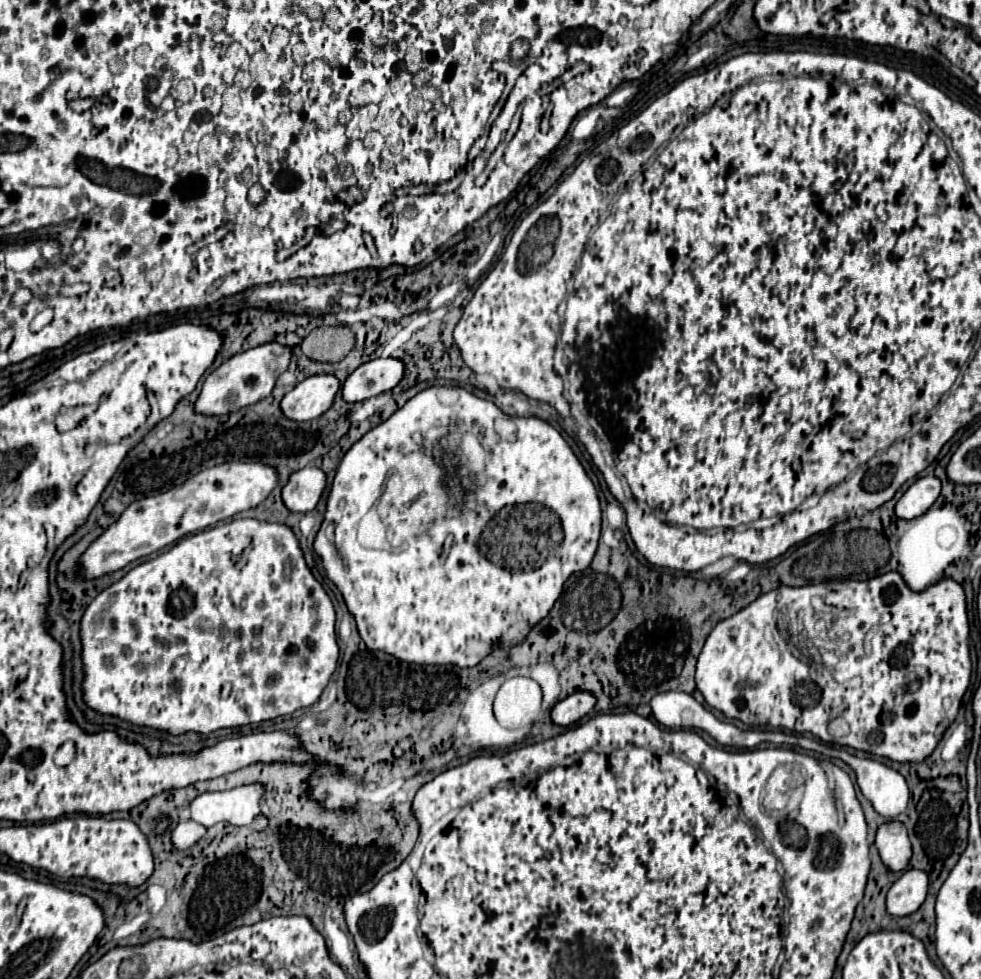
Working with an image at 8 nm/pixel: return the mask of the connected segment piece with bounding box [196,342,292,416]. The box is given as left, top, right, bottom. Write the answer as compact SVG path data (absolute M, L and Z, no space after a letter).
M268 342L256 348L250 348L246 352L240 352L226 360L222 366L218 366L206 380L200 392L200 398L196 400L196 412L202 414L226 414L240 410L244 406L250 406L266 396L276 386L276 380L280 374L284 374L290 366L292 360L292 350L286 344L280 342Z

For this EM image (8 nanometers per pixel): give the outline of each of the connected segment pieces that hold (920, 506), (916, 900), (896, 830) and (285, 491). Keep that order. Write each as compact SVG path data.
M934 474L918 478L904 492L904 496L898 500L898 504L896 504L896 516L904 518L904 520L922 516L936 502L936 498L940 496L940 490L942 490L942 482Z
M904 870L890 886L886 904L892 916L906 916L922 906L928 892L928 874L922 870Z
M898 820L886 822L876 832L876 848L890 870L904 870L910 860L910 840L906 834L906 826Z
M302 468L282 488L282 500L292 512L310 512L318 506L324 490L326 474L320 468Z

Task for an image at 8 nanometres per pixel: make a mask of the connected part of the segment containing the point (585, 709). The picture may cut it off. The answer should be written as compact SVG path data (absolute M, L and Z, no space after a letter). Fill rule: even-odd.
M586 690L574 692L552 708L552 720L560 726L570 726L582 716L586 716L594 708L594 704L596 704L596 696L592 692Z

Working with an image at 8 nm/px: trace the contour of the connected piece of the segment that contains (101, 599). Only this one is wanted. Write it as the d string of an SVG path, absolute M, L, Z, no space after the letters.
M256 518L232 520L178 540L172 548L158 554L156 558L134 566L122 580L114 582L92 600L92 604L86 608L82 616L82 632L80 632L82 664L84 664L84 684L82 684L84 700L90 708L102 714L110 716L114 714L122 720L140 726L152 726L156 730L168 730L172 734L182 734L188 730L208 734L220 728L236 728L292 714L298 708L312 706L336 670L340 650L336 642L334 622L336 622L336 610L332 606L332 600L326 594L324 586L314 578L312 570L308 568L294 530L286 524L260 522Z

